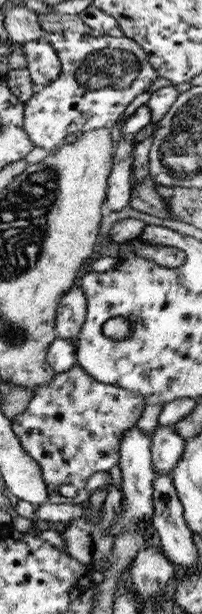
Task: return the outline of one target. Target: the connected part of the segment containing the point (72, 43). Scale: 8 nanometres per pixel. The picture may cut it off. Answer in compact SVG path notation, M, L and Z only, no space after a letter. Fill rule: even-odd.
M63 31L55 34L46 32L45 37L53 45L54 50L57 51L58 58L61 61L61 73L58 75L58 78L53 80L48 86L37 89L35 95L30 100L25 102L25 130L29 133L29 137L38 146L38 148L52 151L55 147L58 147L63 143L64 138L66 138L68 134L80 134L82 132L88 132L90 130L101 128L110 129L114 126L114 124L116 124L116 122L121 120L122 114L124 114L124 110L126 110L126 106L128 106L128 104L130 104L130 102L132 102L138 94L146 92L146 90L148 91L150 82L154 82L154 80L158 78L158 75L160 75L156 67L149 62L149 57L140 43L138 43L135 39L126 38L124 35L121 37L114 37L105 34L104 36L94 37L89 34Z

